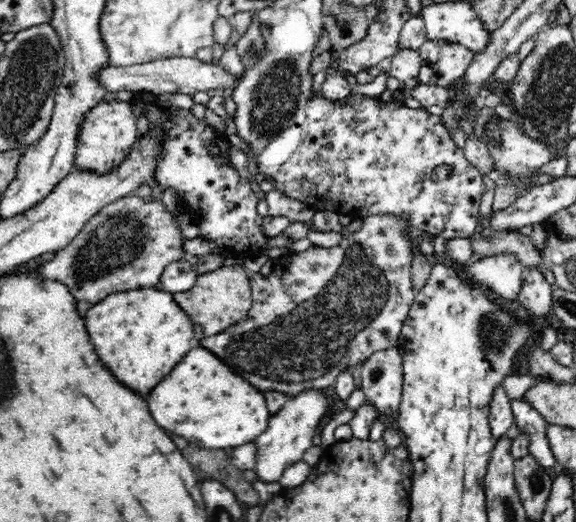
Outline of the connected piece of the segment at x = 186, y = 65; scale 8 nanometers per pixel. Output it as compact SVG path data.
M173 58L156 60L148 63L128 67L105 67L99 71L98 81L105 87L106 91L132 91L138 94L148 93L157 96L165 93L184 93L184 95L193 95L196 91L208 91L208 89L220 90L233 87L237 84L240 75L232 75L228 73L220 64L204 63L197 58Z

